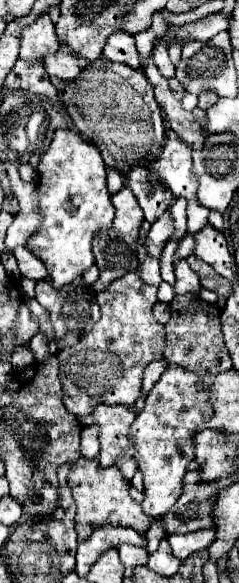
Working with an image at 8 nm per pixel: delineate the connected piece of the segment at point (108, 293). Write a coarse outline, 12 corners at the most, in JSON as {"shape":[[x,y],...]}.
{"shape":[[157,285],[97,293],[101,319],[57,351],[63,403],[133,405],[163,357]]}

